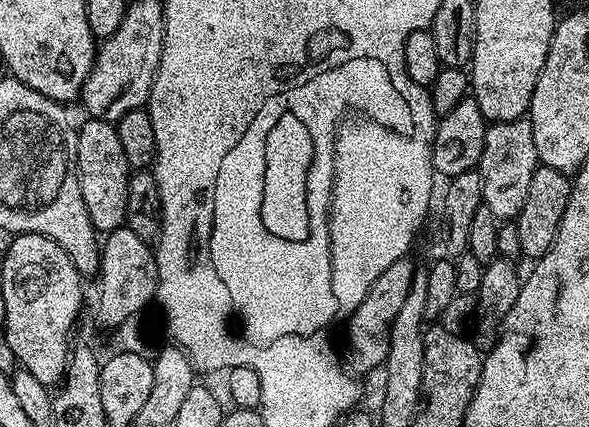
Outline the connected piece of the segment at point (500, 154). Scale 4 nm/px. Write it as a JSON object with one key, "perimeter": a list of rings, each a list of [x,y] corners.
{"perimeter":[[[527,119],[520,121],[494,121],[485,130],[481,178],[483,179],[483,203],[495,215],[498,222],[512,222],[523,211],[523,202],[531,187],[531,175],[535,175],[539,162],[535,151],[535,131]]]}

